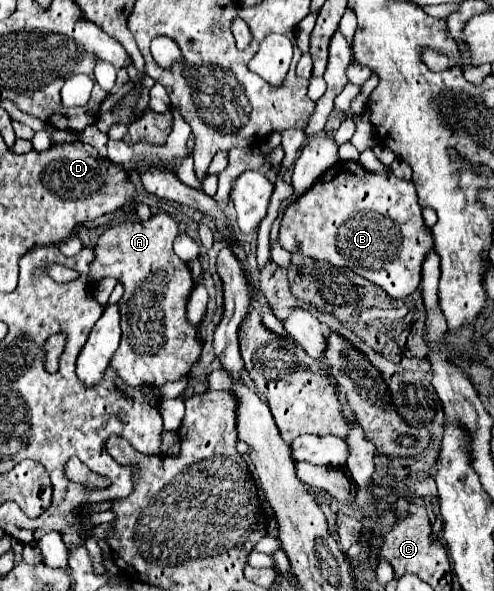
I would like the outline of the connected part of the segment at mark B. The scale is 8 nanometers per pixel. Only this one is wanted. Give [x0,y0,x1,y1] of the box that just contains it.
[280,160,434,298]

